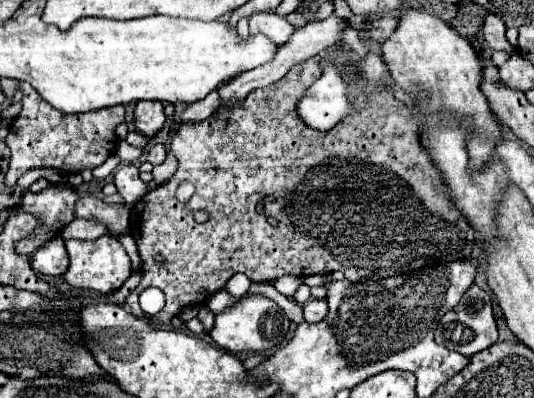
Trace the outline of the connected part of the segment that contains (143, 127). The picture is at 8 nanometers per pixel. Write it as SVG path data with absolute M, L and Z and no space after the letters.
M144 100L136 104L134 110L134 122L136 122L136 130L144 136L154 136L162 124L164 124L164 108L162 102L152 102L152 100Z

